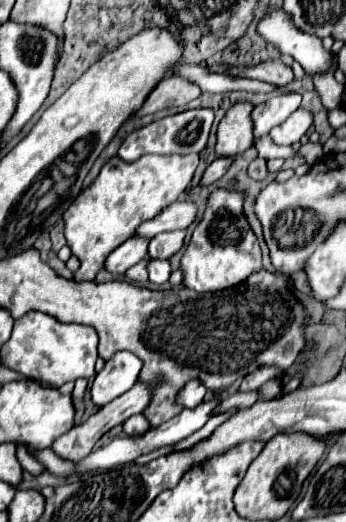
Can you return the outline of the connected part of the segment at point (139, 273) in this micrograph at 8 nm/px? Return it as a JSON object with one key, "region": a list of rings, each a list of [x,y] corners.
{"region":[[[149,256],[143,258],[139,264],[135,264],[131,270],[127,270],[127,278],[133,280],[133,282],[147,282],[147,264],[149,264]]]}

